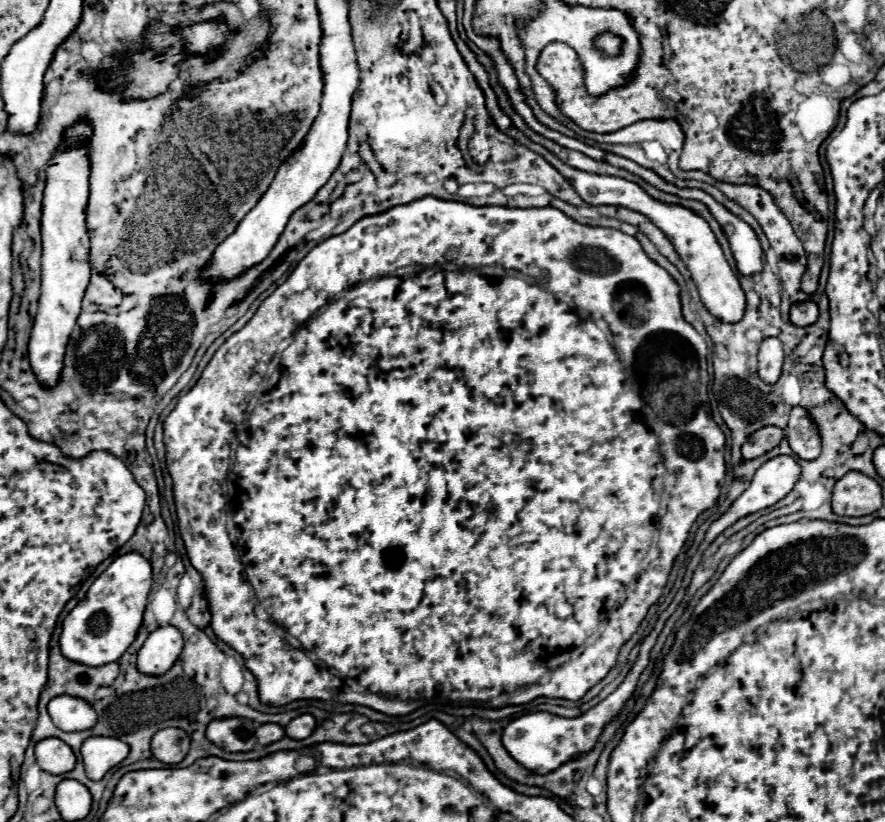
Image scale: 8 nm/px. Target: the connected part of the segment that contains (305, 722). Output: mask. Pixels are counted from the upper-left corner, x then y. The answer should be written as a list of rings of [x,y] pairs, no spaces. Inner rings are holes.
[[[300,715],[292,719],[284,729],[286,729],[286,735],[292,739],[306,739],[314,731],[314,727],[316,727],[316,719],[312,715]]]

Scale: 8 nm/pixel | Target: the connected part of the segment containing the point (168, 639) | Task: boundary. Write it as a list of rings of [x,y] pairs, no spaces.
[[[162,625],[148,635],[138,651],[138,671],[146,675],[162,675],[172,667],[184,647],[182,635],[172,625]]]

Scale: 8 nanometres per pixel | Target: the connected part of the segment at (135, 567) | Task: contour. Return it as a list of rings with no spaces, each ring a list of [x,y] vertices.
[[[136,551],[118,555],[106,571],[92,583],[86,597],[62,621],[60,651],[66,659],[90,667],[118,661],[134,641],[152,587],[152,567],[146,557]]]

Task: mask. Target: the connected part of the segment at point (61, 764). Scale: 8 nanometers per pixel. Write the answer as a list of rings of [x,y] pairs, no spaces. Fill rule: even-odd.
[[[56,737],[42,739],[36,743],[34,749],[36,749],[36,763],[40,765],[40,769],[52,775],[64,775],[74,769],[76,757],[62,739]]]

